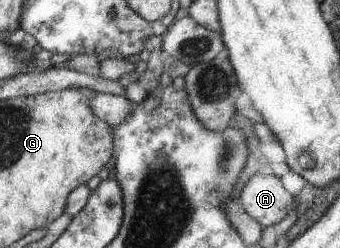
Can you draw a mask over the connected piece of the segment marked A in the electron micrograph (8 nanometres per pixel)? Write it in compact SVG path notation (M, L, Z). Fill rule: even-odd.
M264 174L253 175L242 187L238 199L244 211L264 228L283 220L287 206L295 202L279 177Z

